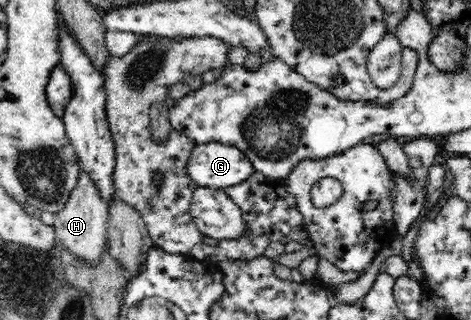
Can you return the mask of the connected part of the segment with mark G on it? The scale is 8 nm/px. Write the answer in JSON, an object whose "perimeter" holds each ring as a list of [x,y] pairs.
{"perimeter":[[[212,142],[194,146],[186,172],[200,187],[224,189],[246,181],[255,171],[239,147]]]}

